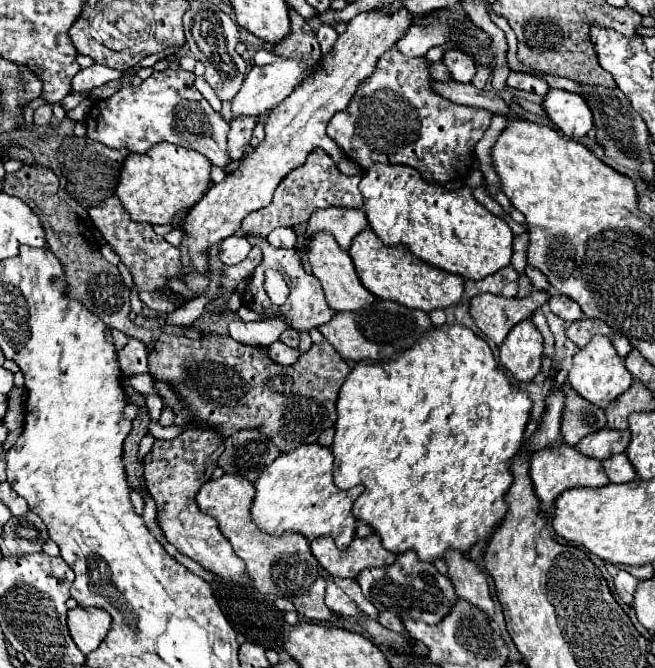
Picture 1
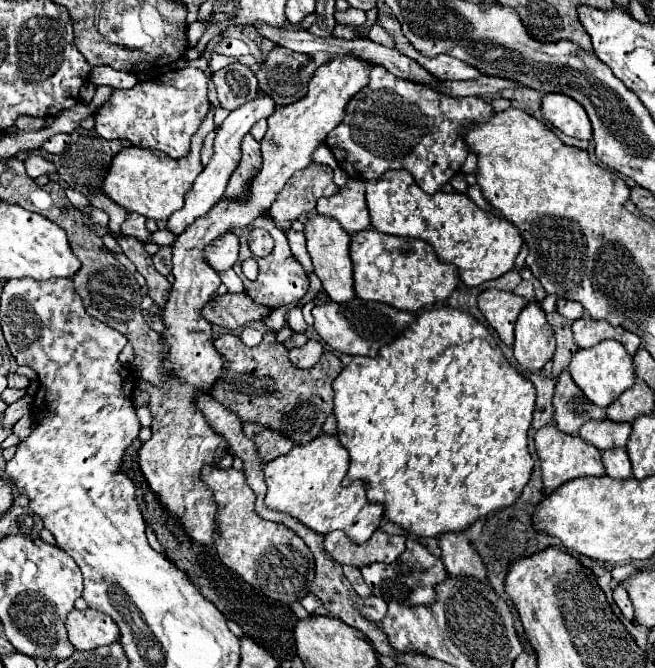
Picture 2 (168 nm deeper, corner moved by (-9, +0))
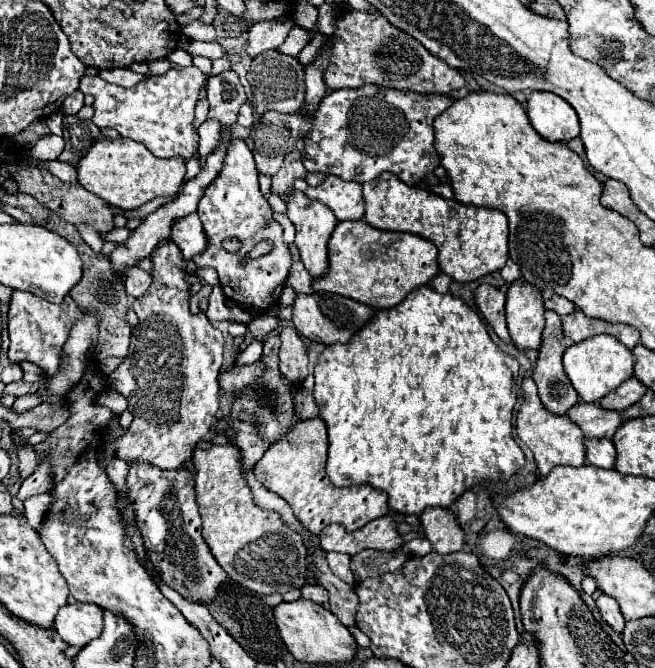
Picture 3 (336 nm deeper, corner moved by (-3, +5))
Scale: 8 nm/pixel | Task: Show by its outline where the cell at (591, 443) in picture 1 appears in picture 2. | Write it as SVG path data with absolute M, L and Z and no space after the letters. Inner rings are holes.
M610 419L602 421L586 421L580 427L580 437L588 443L592 443L596 449L614 449L614 447L624 447L628 437L632 433L630 423L616 423Z

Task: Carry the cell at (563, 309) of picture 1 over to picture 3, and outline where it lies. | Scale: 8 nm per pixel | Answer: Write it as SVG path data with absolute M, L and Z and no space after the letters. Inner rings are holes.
M552 296L550 300L544 302L544 306L546 306L548 310L554 310L554 312L560 314L560 316L568 316L568 314L572 314L572 312L576 310L574 302L570 302L570 300L562 298L562 296Z

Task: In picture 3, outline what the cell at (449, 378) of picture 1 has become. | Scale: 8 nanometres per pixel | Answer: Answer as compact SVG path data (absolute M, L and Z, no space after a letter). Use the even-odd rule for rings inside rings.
M422 286L412 290L398 306L388 310L378 310L376 316L366 324L360 334L352 338L348 344L330 344L320 354L316 370L314 370L314 398L320 408L320 416L328 426L328 476L334 486L350 486L350 484L370 484L388 494L388 506L398 514L416 514L420 516L426 508L448 508L452 506L466 490L482 482L508 482L524 468L524 452L512 438L512 412L518 400L516 384L518 384L518 360L504 354L490 338L486 326L480 316L468 308L462 300L452 294L438 294L430 286Z

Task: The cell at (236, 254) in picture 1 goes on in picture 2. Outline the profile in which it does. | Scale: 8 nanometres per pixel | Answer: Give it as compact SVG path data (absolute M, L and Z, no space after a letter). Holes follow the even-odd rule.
M224 233L204 247L204 261L212 269L230 269L238 261L238 237L234 233Z

